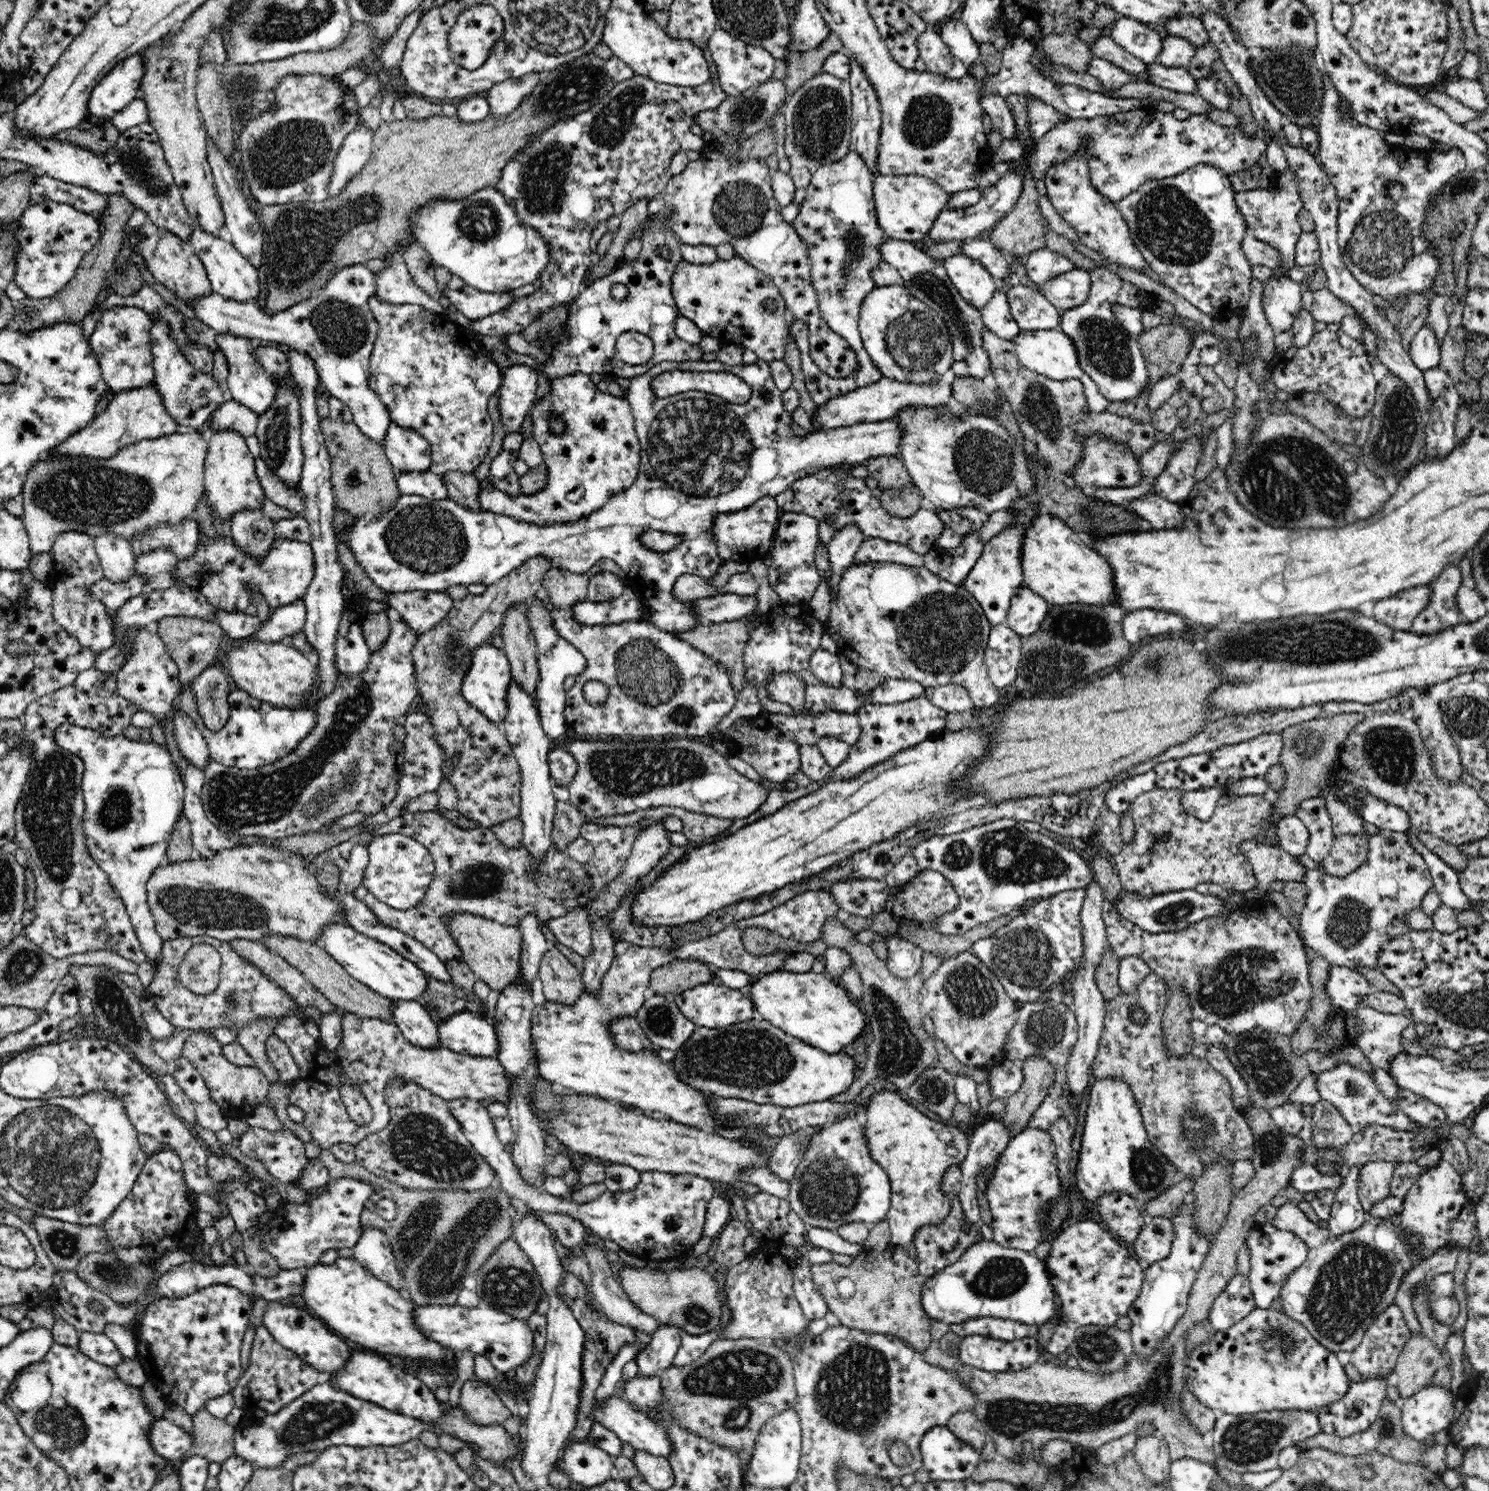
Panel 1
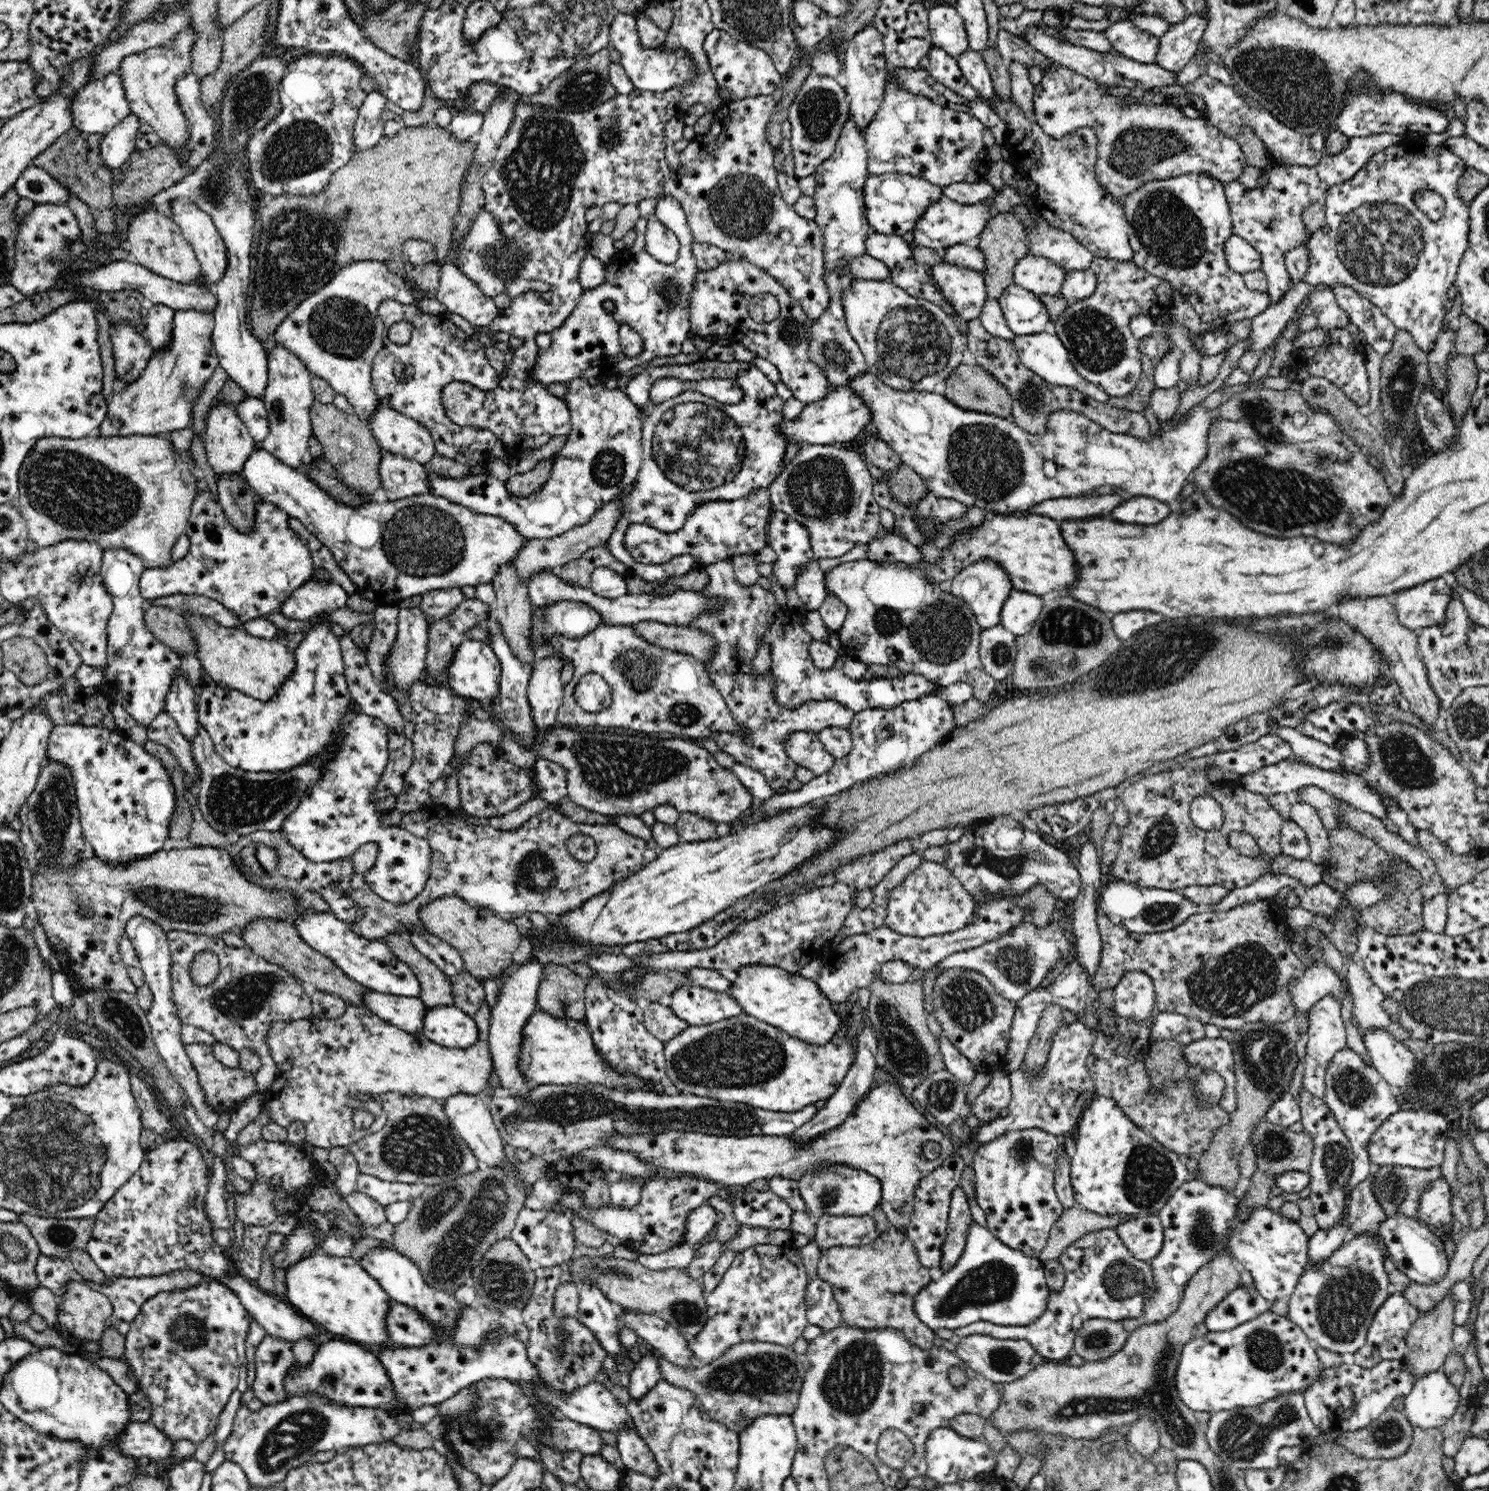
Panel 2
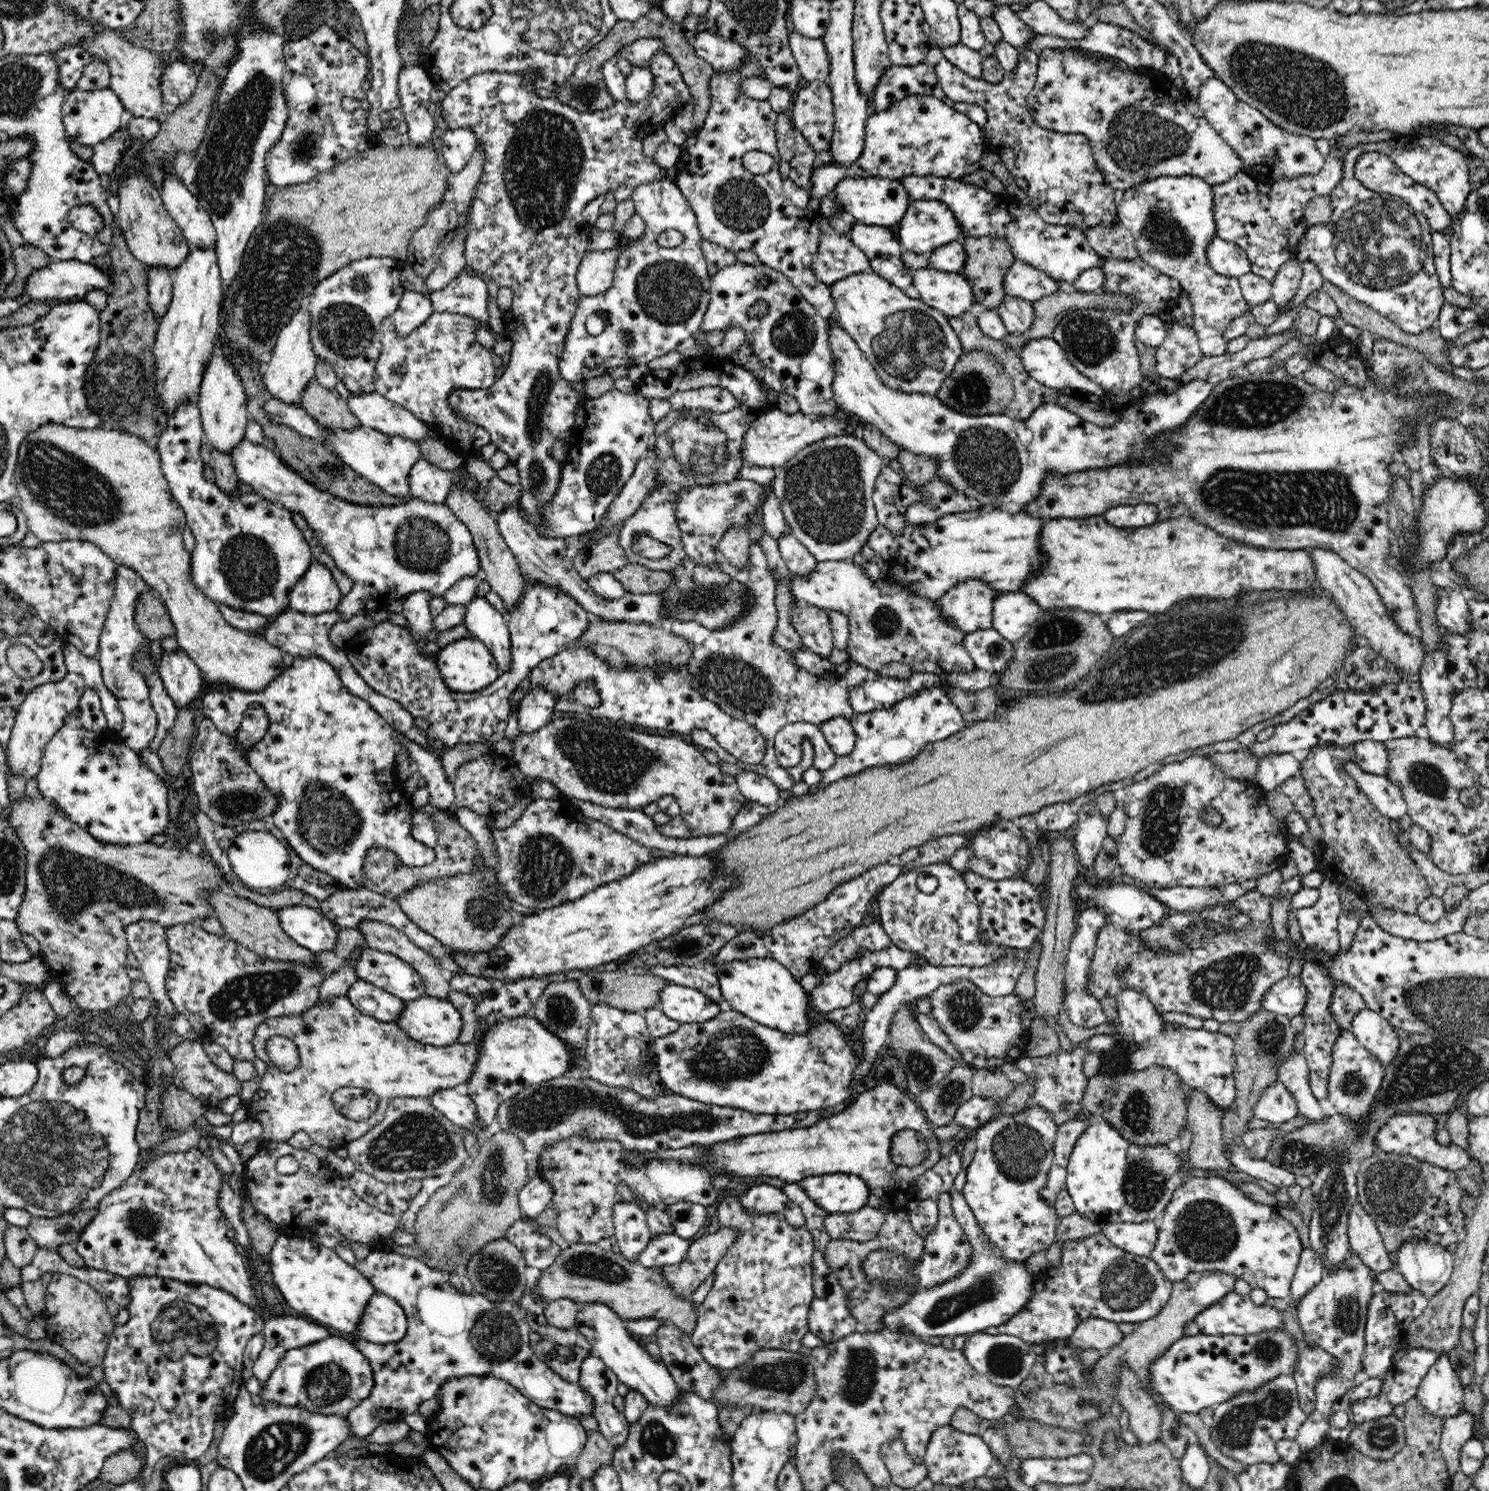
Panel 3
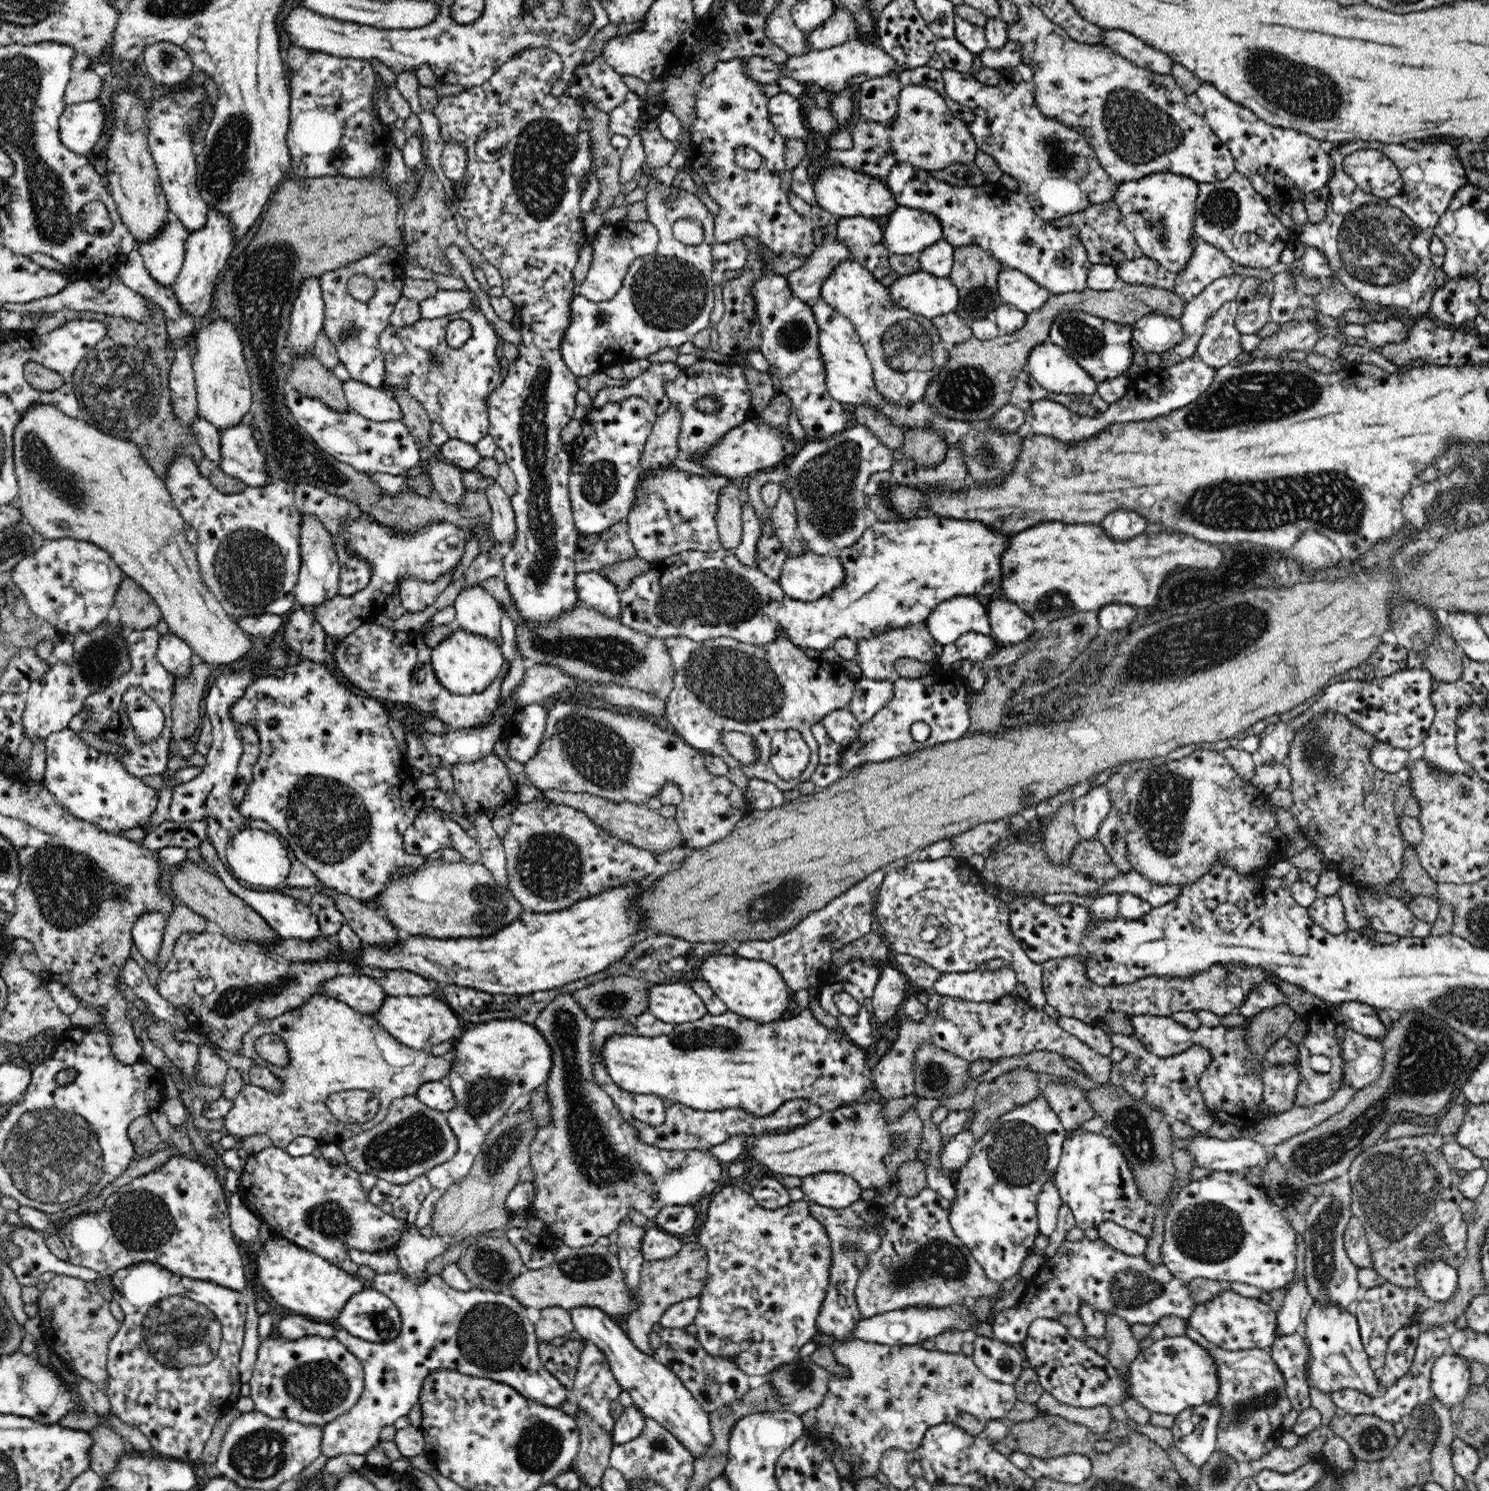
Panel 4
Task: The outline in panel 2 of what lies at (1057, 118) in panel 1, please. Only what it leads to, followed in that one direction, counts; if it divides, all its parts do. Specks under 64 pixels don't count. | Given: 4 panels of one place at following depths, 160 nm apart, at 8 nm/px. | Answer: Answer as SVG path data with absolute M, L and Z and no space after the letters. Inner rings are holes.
M1012 61L1008 62L1008 70L1011 80L1011 96L1020 105L1020 109L1034 121L1034 107L1033 107L1033 96L1035 85L1030 80L1028 66Z

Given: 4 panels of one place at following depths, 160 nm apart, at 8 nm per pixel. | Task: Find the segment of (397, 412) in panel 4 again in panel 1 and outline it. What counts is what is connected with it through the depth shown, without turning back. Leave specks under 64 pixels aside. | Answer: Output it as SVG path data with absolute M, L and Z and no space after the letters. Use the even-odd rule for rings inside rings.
M391 422L383 447L393 469L398 474L414 474L430 470L433 456L428 441L414 429L404 429Z

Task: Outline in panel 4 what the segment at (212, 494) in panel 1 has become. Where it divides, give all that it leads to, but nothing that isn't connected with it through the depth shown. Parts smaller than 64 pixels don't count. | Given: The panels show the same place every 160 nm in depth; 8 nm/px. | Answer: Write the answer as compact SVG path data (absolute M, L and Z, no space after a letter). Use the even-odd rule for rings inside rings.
M219 317L199 328L193 372L198 415L210 421L220 432L241 423L244 415L250 413L253 398L251 379L244 359L242 342L234 323Z

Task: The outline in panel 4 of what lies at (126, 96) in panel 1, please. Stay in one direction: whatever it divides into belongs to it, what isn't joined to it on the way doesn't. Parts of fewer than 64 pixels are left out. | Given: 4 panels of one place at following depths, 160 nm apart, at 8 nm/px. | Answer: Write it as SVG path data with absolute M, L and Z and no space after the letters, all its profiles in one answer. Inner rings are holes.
M88 100L64 107L59 118L60 141L76 154L86 154L104 132L106 112L99 101Z

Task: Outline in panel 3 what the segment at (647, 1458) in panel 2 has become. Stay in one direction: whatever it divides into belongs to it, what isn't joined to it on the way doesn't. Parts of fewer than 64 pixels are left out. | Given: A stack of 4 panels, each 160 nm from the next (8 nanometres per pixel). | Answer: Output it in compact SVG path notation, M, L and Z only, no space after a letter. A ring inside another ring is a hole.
M590 1354L582 1362L578 1384L592 1397L595 1405L591 1416L596 1418L599 1432L615 1448L626 1444L631 1428L625 1416L618 1412L614 1403L619 1383L614 1372L595 1355Z

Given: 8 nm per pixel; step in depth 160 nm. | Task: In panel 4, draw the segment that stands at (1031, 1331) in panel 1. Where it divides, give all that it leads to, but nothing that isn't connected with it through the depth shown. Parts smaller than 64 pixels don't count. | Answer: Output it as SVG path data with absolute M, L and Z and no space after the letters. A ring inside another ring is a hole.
M1083 1238L1079 1241L1062 1242L1057 1252L1041 1264L1040 1270L1025 1281L1024 1297L1016 1307L1002 1310L992 1326L995 1339L1002 1343L1014 1346L1024 1343L1028 1336L1028 1328L1037 1318L1058 1320L1060 1314L1080 1314L1080 1306L1090 1304L1103 1314L1116 1314L1124 1318L1130 1325L1148 1324L1154 1326L1164 1316L1177 1316L1189 1319L1197 1308L1197 1303L1188 1289L1188 1284L1174 1277L1170 1269L1160 1264L1152 1266L1145 1256L1128 1256L1119 1250L1114 1250L1101 1238L1094 1241Z

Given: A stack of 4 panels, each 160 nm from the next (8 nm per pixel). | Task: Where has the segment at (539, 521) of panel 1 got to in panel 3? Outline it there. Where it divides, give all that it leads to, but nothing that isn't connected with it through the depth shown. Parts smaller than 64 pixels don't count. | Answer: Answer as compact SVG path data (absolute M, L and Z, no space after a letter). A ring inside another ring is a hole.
M704 386L704 388L674 392L668 400L674 412L700 409L710 416L714 413L723 414L732 411L738 406L734 394L721 386ZM614 387L599 398L580 397L574 424L568 430L568 454L561 460L561 480L550 504L542 510L542 526L534 526L540 537L568 538L591 532L600 524L604 514L618 496L621 488L632 477L637 462L652 447L655 420L650 415L651 402L642 394L622 393ZM424 458L418 459L412 465L408 476L409 493L414 498L443 504L449 495L452 485L462 485L466 491L480 498L487 482L478 482L472 476L468 476L463 469L460 474L437 468L435 464Z

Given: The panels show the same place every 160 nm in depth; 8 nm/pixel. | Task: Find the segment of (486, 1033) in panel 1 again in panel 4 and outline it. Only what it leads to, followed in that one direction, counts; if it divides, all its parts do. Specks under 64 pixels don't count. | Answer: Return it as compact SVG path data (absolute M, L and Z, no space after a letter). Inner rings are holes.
M438 994L425 997L387 995L382 1006L373 1014L373 1017L398 1042L402 1042L414 1050L422 1051L450 1041L462 1025L455 1012Z

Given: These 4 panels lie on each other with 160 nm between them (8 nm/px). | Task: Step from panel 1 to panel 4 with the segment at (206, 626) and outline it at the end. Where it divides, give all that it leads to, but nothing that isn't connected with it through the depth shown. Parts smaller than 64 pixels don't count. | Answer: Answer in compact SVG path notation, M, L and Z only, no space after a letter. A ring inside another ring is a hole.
M123 576L116 589L114 606L121 615L119 624L126 631L141 631L154 627L162 618L156 601L130 577Z

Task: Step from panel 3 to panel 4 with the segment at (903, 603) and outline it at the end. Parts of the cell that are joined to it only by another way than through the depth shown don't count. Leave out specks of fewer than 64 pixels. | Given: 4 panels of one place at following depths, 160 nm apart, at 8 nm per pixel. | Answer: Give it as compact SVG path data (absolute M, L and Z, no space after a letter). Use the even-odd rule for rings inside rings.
M809 551L799 557L788 557L777 583L790 598L808 602L829 595L842 581L839 557ZM920 622L920 624L908 626L908 628L892 628L880 636L874 636L874 638L856 640L856 649L858 649L858 654L854 656L854 660L860 666L862 676L872 680L891 680L895 677L894 662L896 660L911 658L931 663L938 660L942 654L943 645L935 642L927 631L926 623Z

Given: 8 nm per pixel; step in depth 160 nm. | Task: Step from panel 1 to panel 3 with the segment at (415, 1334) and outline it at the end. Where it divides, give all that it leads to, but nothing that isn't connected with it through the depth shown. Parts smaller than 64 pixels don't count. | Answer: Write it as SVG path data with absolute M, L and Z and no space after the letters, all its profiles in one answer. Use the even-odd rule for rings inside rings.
M281 1234L270 1251L265 1268L272 1273L274 1284L288 1305L302 1318L341 1333L358 1332L368 1300L376 1291L372 1283L355 1266L342 1260L333 1248L299 1236Z

